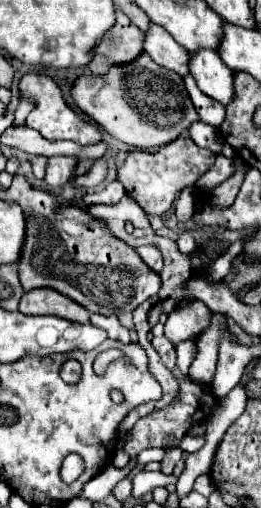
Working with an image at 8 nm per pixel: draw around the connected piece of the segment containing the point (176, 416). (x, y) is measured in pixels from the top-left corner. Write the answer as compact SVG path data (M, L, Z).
M162 335L162 337L154 337L154 339L152 339L152 345L154 345L154 349L158 351L158 355L162 357L162 363L164 363L164 365L174 373L174 377L178 379L178 383L180 383L180 399L178 399L176 403L160 409L160 411L154 411L154 413L150 413L150 415L142 417L142 419L134 425L134 429L130 431L130 433L132 433L132 439L124 445L124 449L126 449L126 453L128 453L130 457L136 457L142 449L148 449L148 447L164 447L164 449L170 449L170 451L166 453L166 459L162 461L162 473L164 473L164 475L172 475L176 463L182 459L182 451L178 449L178 441L182 439L184 433L188 433L188 429L190 429L192 425L202 423L202 421L208 419L208 415L210 415L210 411L212 411L212 407L214 407L214 403L216 403L216 397L212 395L210 385L204 387L204 385L200 385L200 383L194 383L188 375L182 375L182 373L180 373L180 369L176 367L176 351L174 351L174 345L172 345L164 335Z

